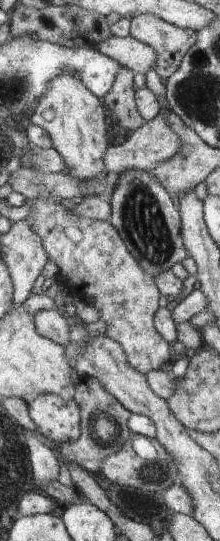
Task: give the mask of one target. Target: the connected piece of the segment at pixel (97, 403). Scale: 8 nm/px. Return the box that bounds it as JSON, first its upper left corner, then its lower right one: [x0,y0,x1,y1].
[61,376,137,475]

